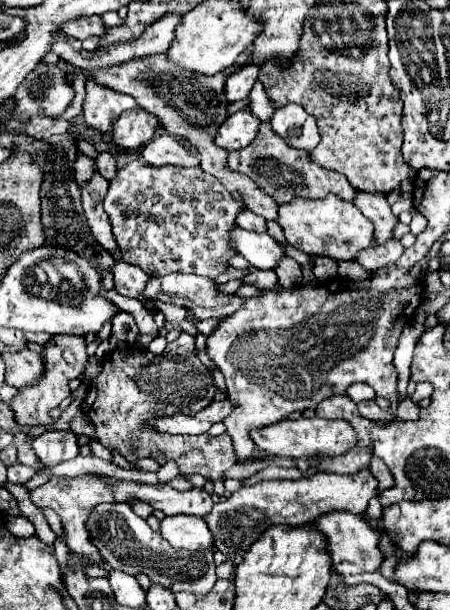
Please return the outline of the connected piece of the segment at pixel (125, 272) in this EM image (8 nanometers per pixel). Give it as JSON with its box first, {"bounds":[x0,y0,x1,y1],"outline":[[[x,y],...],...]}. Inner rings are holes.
{"bounds":[113,260,149,302],"outline":[[[115,260],[113,266],[113,276],[115,276],[115,290],[123,296],[129,298],[139,298],[141,302],[147,302],[141,292],[145,290],[145,284],[149,284],[149,276],[135,264],[127,264],[123,260]]]}

